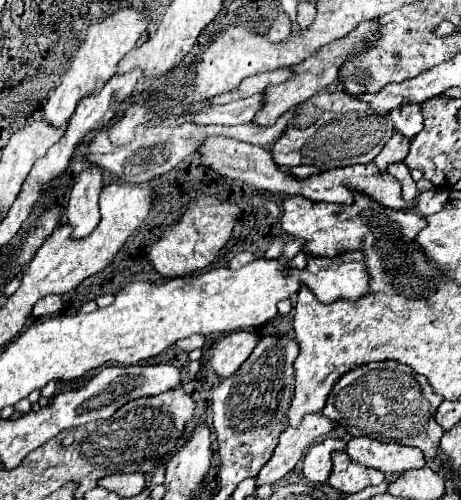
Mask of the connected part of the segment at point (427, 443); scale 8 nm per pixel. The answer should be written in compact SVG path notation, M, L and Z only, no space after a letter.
M396 360L368 362L338 378L322 414L344 426L350 436L368 436L382 442L416 446L424 452L426 466L438 472L442 468L438 448L444 430L436 422L436 410L442 400L444 398L434 392L428 378L414 372L410 366L398 364Z

